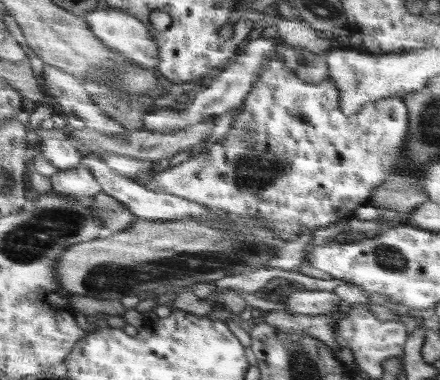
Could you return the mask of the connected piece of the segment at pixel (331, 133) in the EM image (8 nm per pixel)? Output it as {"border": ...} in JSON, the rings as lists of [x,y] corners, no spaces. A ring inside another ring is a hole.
{"border":[[[274,58],[269,61],[269,65],[266,65],[266,68],[261,69],[260,76],[257,77],[257,83],[253,85],[252,91],[245,97],[242,111],[234,117],[231,129],[224,137],[224,141],[218,141],[210,145],[210,147],[206,147],[206,149],[203,148],[196,157],[190,158],[175,167],[170,166],[165,171],[160,171],[160,173],[153,173],[152,169],[148,170],[148,172],[140,172],[134,181],[142,185],[142,187],[151,190],[167,191],[172,195],[182,197],[213,211],[224,210],[224,212],[240,216],[240,218],[262,219],[261,223],[269,225],[269,229],[273,229],[280,240],[296,240],[305,229],[312,232],[320,229],[320,227],[326,227],[330,223],[346,219],[350,220],[357,213],[357,210],[364,206],[366,201],[369,201],[369,197],[373,195],[373,191],[376,188],[380,188],[380,186],[385,184],[390,176],[398,174],[400,170],[404,170],[404,168],[408,168],[408,165],[411,165],[408,163],[408,157],[404,155],[404,141],[408,131],[409,114],[401,95],[369,101],[362,106],[358,113],[352,116],[342,112],[340,99],[341,92],[336,82],[330,79],[315,84],[302,81],[293,70],[284,64],[282,59]],[[246,136],[254,138],[252,147],[246,145]]]}

